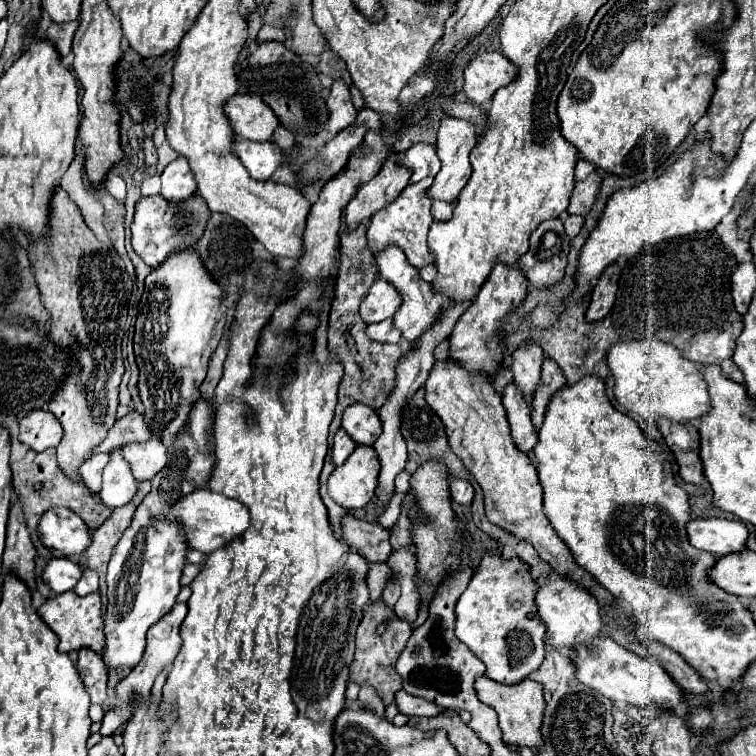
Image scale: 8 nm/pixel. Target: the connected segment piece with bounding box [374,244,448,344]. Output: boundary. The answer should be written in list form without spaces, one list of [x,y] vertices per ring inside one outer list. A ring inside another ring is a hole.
[[[392,244],[392,246],[386,246],[386,248],[380,250],[380,252],[376,252],[376,254],[374,254],[374,262],[376,262],[376,266],[378,266],[378,276],[380,276],[382,280],[394,284],[396,290],[398,290],[398,294],[400,294],[400,298],[402,298],[400,310],[392,316],[392,320],[394,320],[394,326],[396,326],[398,330],[402,330],[402,336],[412,344],[412,342],[416,342],[416,338],[418,338],[424,330],[428,330],[428,324],[432,324],[432,322],[438,318],[438,314],[440,314],[440,310],[446,306],[448,298],[444,298],[444,294],[432,290],[432,284],[428,284],[428,282],[424,282],[424,280],[420,278],[418,268],[414,268],[414,266],[406,260],[406,256],[402,254],[402,250],[400,250],[398,246],[394,246],[394,244]]]

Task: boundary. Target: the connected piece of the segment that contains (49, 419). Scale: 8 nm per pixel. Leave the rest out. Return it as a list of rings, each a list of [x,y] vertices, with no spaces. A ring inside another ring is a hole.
[[[34,410],[20,420],[20,436],[18,440],[28,444],[32,450],[42,452],[46,448],[56,448],[62,440],[64,432],[60,422],[52,412]]]

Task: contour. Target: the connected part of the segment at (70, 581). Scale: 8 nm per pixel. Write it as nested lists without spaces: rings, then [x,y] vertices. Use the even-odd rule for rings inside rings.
[[[52,558],[46,564],[42,578],[56,594],[68,592],[74,590],[82,578],[82,566],[70,558]]]

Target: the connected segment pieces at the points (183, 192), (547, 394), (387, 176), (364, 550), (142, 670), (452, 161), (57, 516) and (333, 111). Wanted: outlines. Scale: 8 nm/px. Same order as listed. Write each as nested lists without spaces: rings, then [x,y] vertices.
[[[176,158],[162,172],[162,194],[168,202],[180,204],[196,192],[196,180],[186,158]]]
[[[546,358],[544,364],[542,364],[542,380],[540,380],[540,386],[536,388],[536,394],[534,394],[534,400],[532,400],[532,412],[530,412],[536,430],[542,426],[544,414],[546,414],[546,408],[548,408],[552,396],[560,388],[564,388],[564,384],[566,384],[566,376],[560,370],[560,366],[556,366],[554,360]]]
[[[386,162],[380,172],[366,184],[362,184],[356,196],[344,210],[344,224],[348,230],[356,230],[364,220],[370,220],[378,210],[386,208],[408,184],[408,170],[394,162]]]
[[[350,514],[342,516],[342,538],[350,546],[354,546],[368,562],[386,562],[390,556],[388,530],[378,524],[358,520]]]
[[[176,604],[176,606],[172,606],[172,610],[164,618],[160,618],[160,622],[150,626],[150,630],[148,630],[148,644],[146,644],[146,652],[144,652],[142,660],[138,662],[138,666],[134,666],[130,670],[128,676],[124,676],[118,682],[118,686],[116,686],[116,700],[104,712],[102,728],[100,728],[102,736],[110,736],[116,728],[120,728],[124,722],[128,722],[134,716],[134,708],[148,698],[156,676],[172,666],[172,662],[174,662],[174,658],[176,658],[176,654],[180,650],[180,634],[178,634],[178,630],[180,630],[180,624],[182,624],[182,620],[186,616],[186,610],[188,610],[186,604]]]
[[[444,116],[440,120],[440,128],[438,128],[438,158],[442,160],[442,168],[434,178],[434,184],[428,190],[428,196],[432,200],[446,200],[446,202],[454,202],[458,198],[458,194],[462,192],[462,188],[468,184],[470,174],[472,174],[472,166],[470,166],[470,150],[476,144],[476,126],[472,126],[472,122],[462,120],[462,118],[454,118],[454,116]]]
[[[64,508],[48,510],[48,514],[44,514],[44,518],[40,520],[38,532],[42,544],[58,550],[64,556],[78,556],[92,542],[92,532],[84,524],[84,520],[72,510]]]
[[[342,78],[334,80],[328,96],[328,110],[330,110],[330,120],[326,130],[330,134],[338,134],[344,126],[352,124],[356,120],[356,108],[352,106],[348,86]]]

